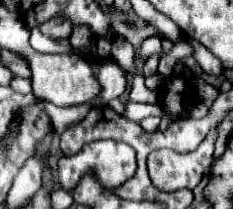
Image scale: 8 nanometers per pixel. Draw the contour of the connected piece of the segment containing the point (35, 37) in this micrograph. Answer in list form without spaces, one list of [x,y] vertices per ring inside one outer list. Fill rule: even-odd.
[[[38,27],[30,31],[29,42],[31,46],[41,53],[66,53],[72,49],[68,39],[51,39],[41,33]]]

